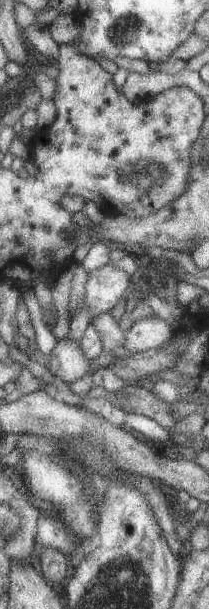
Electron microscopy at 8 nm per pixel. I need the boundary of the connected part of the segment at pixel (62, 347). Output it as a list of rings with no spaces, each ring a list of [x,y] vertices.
[[[68,335],[57,341],[48,356],[51,375],[60,378],[65,384],[81,379],[90,364],[82,356],[78,343],[70,340]]]

